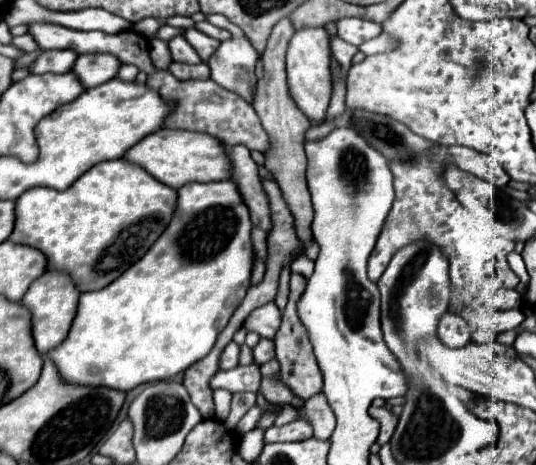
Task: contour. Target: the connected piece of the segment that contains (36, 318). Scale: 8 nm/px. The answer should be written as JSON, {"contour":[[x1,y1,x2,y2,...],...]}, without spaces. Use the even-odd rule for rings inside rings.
{"contour":[[46,271,42,277,38,277,30,289,26,291,22,303,32,311,32,335,34,335,34,341,36,341,36,349,40,353,48,353,52,351,54,347,58,347,70,327,72,327,72,321,76,317,76,309,78,309,78,297,80,297,80,291,74,289,74,281,70,281,70,277,66,277,66,273,50,273]]}

